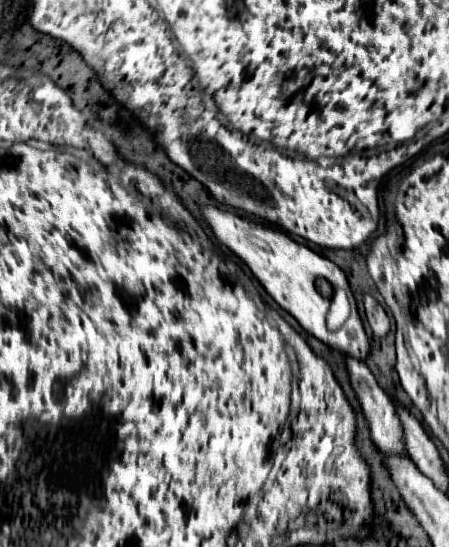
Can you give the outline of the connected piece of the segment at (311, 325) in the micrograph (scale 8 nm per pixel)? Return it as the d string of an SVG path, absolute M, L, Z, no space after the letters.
M204 206L202 214L204 214L204 220L212 226L220 244L228 246L238 258L242 258L250 266L250 270L262 282L262 286L268 290L268 294L286 312L290 312L306 332L310 332L312 336L316 336L318 340L328 344L330 348L340 350L346 356L358 358L360 362L364 362L368 358L370 338L364 330L364 324L362 324L358 312L352 312L352 316L336 332L328 330L328 326L326 326L326 314L330 308L330 300L322 298L320 292L316 290L316 278L324 276L334 288L344 288L344 290L348 290L348 294L352 294L350 282L348 282L348 278L340 266L336 266L328 258L316 254L308 246L294 242L286 234L272 230L272 228L266 228L266 226L260 226L260 224L256 224L244 216L224 212L224 210L214 208L214 206Z

